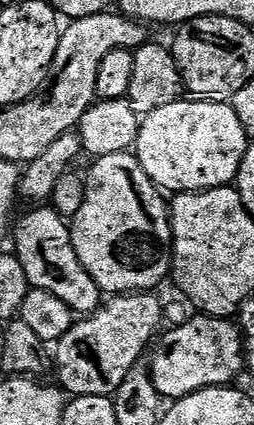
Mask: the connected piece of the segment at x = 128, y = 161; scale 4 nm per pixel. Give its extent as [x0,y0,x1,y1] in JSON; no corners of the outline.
[72,151,174,295]

